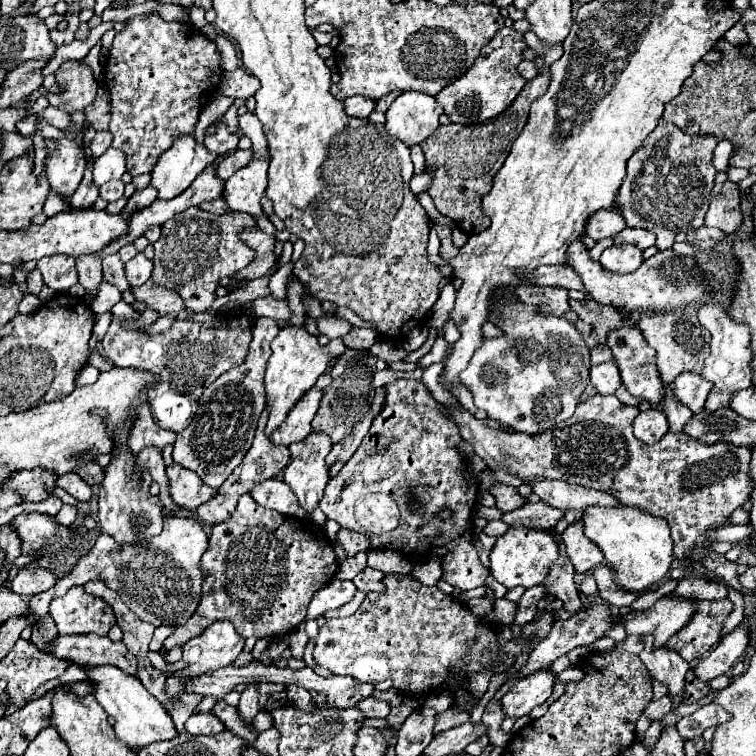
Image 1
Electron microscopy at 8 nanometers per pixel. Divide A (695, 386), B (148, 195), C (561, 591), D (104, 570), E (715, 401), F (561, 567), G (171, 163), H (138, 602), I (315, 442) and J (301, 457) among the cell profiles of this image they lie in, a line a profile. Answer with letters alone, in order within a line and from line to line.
A
B
C F
D H
E
G
I J

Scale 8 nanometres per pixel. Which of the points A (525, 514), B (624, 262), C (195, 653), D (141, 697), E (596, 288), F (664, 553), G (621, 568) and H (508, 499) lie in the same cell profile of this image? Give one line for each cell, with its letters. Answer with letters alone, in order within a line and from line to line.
A
B
C
D
E
F G
H

